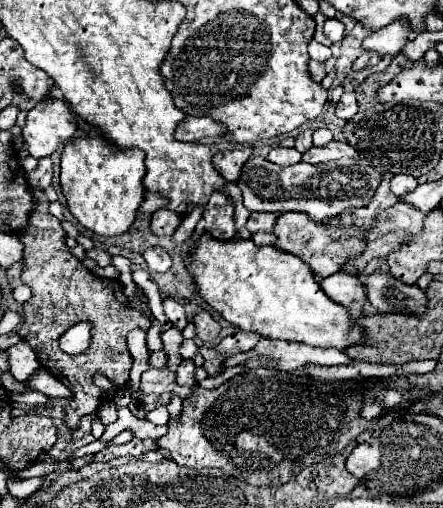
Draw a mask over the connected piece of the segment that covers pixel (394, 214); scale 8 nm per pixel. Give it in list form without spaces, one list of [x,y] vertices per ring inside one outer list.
[[[398,202],[374,224],[366,252],[356,260],[350,260],[342,270],[348,274],[360,274],[366,262],[374,258],[386,258],[392,250],[400,248],[410,236],[420,234],[424,216],[426,214],[422,214],[422,210],[416,212],[410,204]]]

